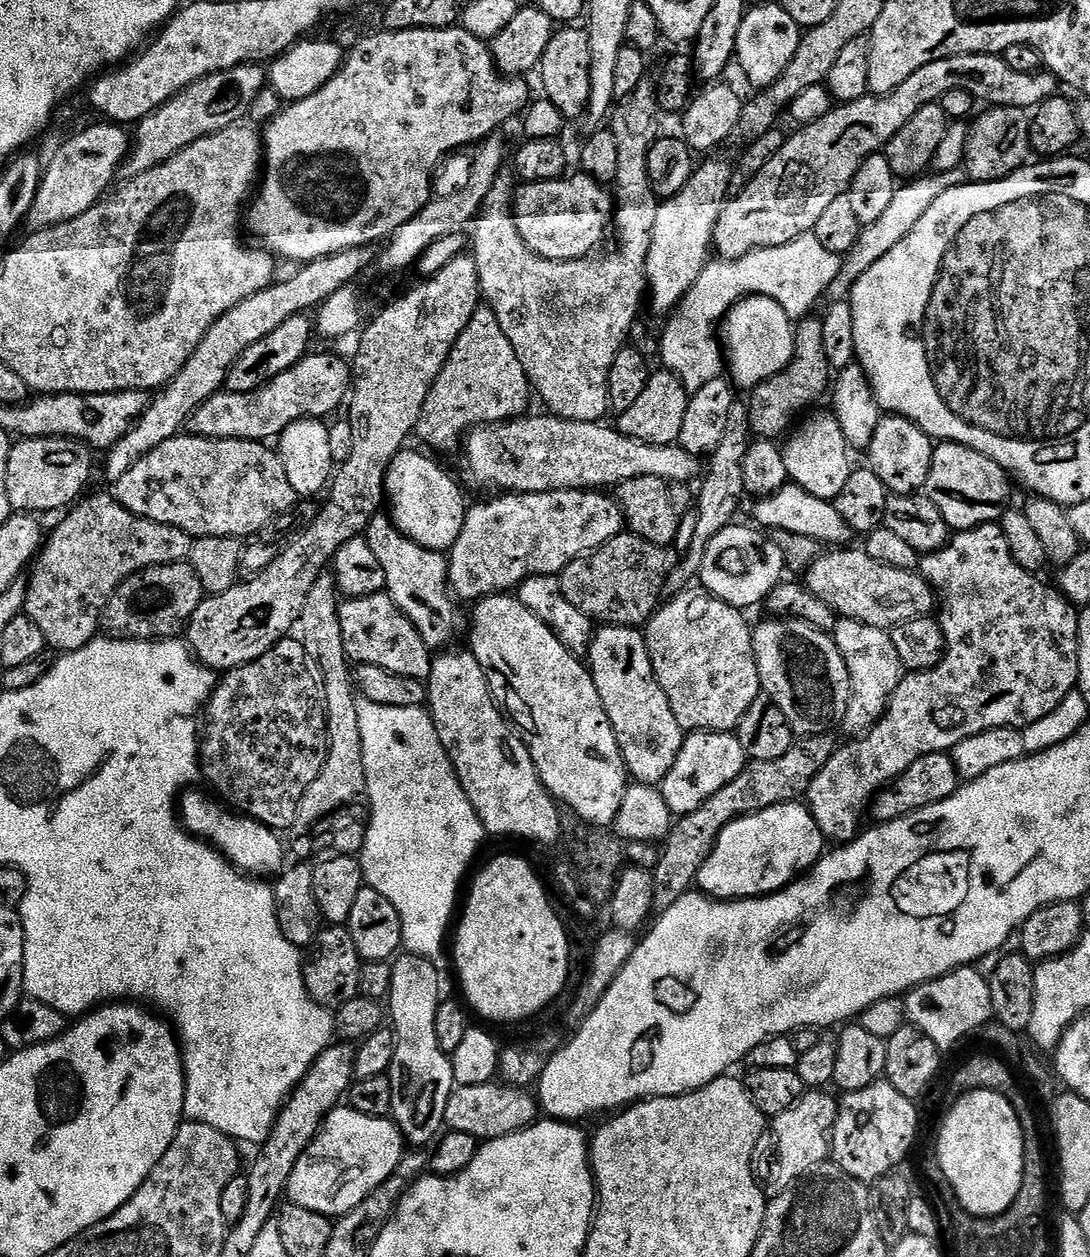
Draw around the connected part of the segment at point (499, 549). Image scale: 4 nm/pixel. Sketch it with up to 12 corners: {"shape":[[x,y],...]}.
{"shape":[[600,490],[467,509],[447,553],[457,601],[555,576],[622,532]]}

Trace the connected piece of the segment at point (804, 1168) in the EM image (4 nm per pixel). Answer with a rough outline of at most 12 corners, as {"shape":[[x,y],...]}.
{"shape":[[808,1090],[774,1117],[785,1185],[829,1159],[840,1109]]}

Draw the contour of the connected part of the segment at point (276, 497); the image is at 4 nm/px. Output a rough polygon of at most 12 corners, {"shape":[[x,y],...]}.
{"shape":[[181,434],[116,501],[193,538],[249,538],[298,497],[258,440]]}

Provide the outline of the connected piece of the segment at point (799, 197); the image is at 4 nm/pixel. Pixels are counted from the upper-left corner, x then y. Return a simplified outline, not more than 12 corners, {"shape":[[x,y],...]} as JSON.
{"shape":[[991,52],[938,58],[887,96],[803,125],[725,204],[714,248],[737,260],[815,229],[950,90],[1035,110],[1051,72]]}

